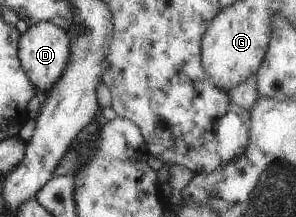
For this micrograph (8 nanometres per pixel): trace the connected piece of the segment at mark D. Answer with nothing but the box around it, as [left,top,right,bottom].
[18,22,72,95]

